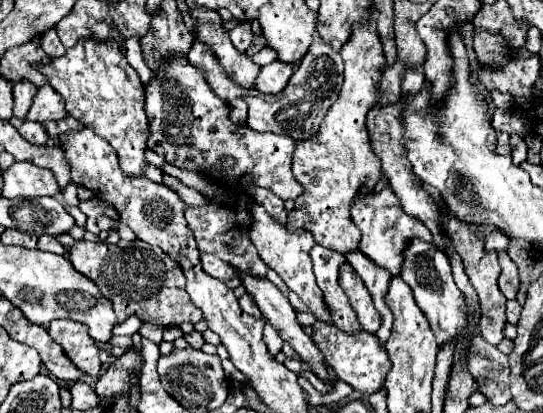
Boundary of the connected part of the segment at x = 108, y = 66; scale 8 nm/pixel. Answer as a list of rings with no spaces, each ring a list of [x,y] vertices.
[[[79,39],[75,47],[49,65],[35,65],[49,81],[49,85],[65,99],[67,113],[79,119],[85,127],[91,127],[99,137],[111,143],[119,155],[119,163],[125,175],[143,177],[149,137],[149,119],[145,113],[145,87],[139,81],[135,69],[127,63],[125,53],[117,41]]]

